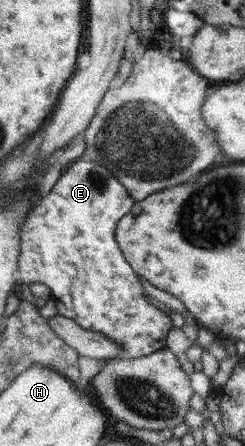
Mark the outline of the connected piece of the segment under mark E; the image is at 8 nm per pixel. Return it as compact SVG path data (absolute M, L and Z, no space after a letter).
M75 160L65 167L60 179L56 182L52 190L50 190L50 194L44 198L40 198L40 205L36 206L32 212L28 213L28 218L26 218L26 222L24 222L24 226L22 226L19 232L20 246L17 260L19 268L17 278L19 283L26 283L28 285L32 283L41 283L46 285L52 292L51 298L55 302L57 314L61 314L66 318L71 318L86 330L104 333L110 340L117 342L121 348L123 348L121 352L123 357L130 359L148 356L157 350L165 348L168 331L173 327L172 319L170 319L168 314L164 313L164 311L158 309L158 307L152 305L144 298L146 293L141 284L139 275L136 274L133 267L124 260L124 256L122 256L122 252L120 252L120 248L118 248L118 242L114 240L116 222L118 222L126 212L131 213L134 204L136 204L135 202L136 200L126 191L126 187L120 186L120 182L114 180L114 176L112 176L104 166L100 166L96 162Z

